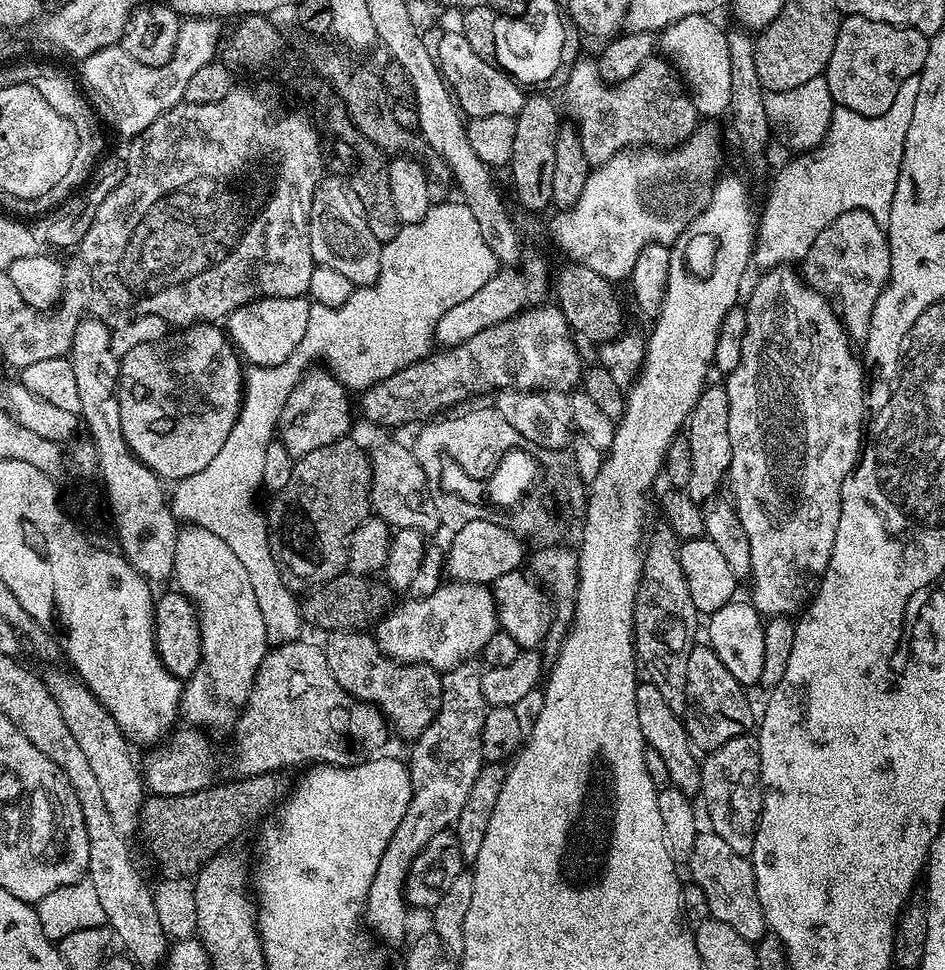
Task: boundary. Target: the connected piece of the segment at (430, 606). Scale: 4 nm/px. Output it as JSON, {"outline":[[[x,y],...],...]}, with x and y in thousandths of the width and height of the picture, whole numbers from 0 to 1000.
{"outline":[[[474,600],[449,618],[434,616],[433,620],[416,626],[399,640],[396,655],[403,672],[420,684],[453,685],[469,695],[476,689],[498,681],[499,675],[511,673],[514,662],[527,649],[525,616],[522,607],[514,602],[489,602]]]}

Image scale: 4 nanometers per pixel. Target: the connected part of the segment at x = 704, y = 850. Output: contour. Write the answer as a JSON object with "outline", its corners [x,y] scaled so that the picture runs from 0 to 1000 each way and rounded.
{"outline":[[[745,856],[737,861],[734,876],[726,889],[726,895],[730,897],[731,908],[746,919],[752,947],[767,952],[797,973],[812,962],[810,943],[806,942],[800,907],[797,905],[797,893],[790,884],[780,880],[752,856]]]}

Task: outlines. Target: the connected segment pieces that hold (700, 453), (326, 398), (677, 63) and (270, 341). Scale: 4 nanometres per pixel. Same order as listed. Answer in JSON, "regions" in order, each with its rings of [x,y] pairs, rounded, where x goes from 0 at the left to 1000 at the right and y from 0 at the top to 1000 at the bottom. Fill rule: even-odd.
{"regions":[[[[765,398],[746,399],[731,429],[726,434],[726,453],[730,456],[730,472],[734,472],[730,497],[726,504],[735,520],[744,521],[759,510],[758,507],[767,498],[770,481],[775,475],[775,457],[772,456],[772,419]]],[[[344,380],[331,381],[325,382],[308,403],[293,434],[294,454],[311,474],[340,460],[365,453],[372,435],[369,405],[364,396]]],[[[730,15],[699,32],[696,45],[699,55],[714,68],[728,98],[734,105],[738,119],[760,120],[770,115],[772,105],[772,60],[769,34],[762,31],[748,15]]],[[[278,305],[276,309],[267,309],[265,312],[248,319],[239,327],[239,341],[242,351],[246,353],[246,358],[263,376],[272,379],[289,379],[298,373],[303,373],[303,369],[307,369],[311,365],[311,361],[315,361],[315,357],[324,344],[324,336],[328,333],[330,314],[331,310],[326,305],[316,305],[315,307]]]]}

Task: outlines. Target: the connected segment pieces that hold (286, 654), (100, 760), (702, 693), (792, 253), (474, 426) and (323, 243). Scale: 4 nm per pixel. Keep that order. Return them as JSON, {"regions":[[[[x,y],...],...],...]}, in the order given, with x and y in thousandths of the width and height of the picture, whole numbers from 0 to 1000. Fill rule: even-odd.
{"regions":[[[[325,659],[308,660],[305,664],[285,667],[273,687],[273,695],[267,704],[262,723],[250,739],[250,796],[251,801],[272,800],[283,796],[295,796],[351,781],[356,771],[351,763],[360,767],[364,763],[364,751],[377,763],[389,771],[402,771],[413,760],[413,747],[401,730],[386,726],[362,711],[349,695],[347,684],[338,667],[325,664]]],[[[55,693],[49,697],[51,710],[55,713],[57,724],[61,724],[61,732],[66,732],[66,740],[70,740],[70,748],[74,748],[74,757],[78,757],[78,765],[83,765],[91,786],[95,786],[95,795],[99,797],[99,803],[108,814],[108,824],[121,847],[121,856],[129,863],[143,863],[148,832],[154,824],[154,809],[145,785],[144,788],[140,785],[138,764],[127,754],[125,744],[121,744],[117,736],[106,727],[106,723],[88,705],[69,693]]],[[[738,662],[730,670],[730,682],[726,682],[726,732],[722,739],[724,752],[728,754],[728,762],[732,764],[733,772],[748,777],[760,769],[772,765],[772,761],[790,759],[797,754],[796,726],[792,723],[788,706],[783,705],[768,687],[764,687],[764,678],[756,674],[756,670],[748,663]]],[[[972,78],[959,80],[950,91],[939,113],[933,119],[914,120],[898,111],[884,110],[879,128],[866,152],[841,160],[819,184],[813,206],[805,215],[801,234],[801,253],[797,259],[797,271],[806,278],[829,275],[847,267],[860,253],[861,246],[880,232],[887,224],[899,216],[912,215],[929,228],[939,228],[958,157],[958,140],[967,120],[967,104],[971,101]]],[[[524,420],[504,421],[501,425],[491,425],[488,429],[475,428],[473,431],[461,431],[456,435],[450,436],[449,441],[440,449],[440,458],[438,457],[438,465],[442,476],[447,480],[447,485],[451,489],[451,497],[453,503],[466,503],[466,462],[474,462],[485,474],[485,480],[489,478],[489,486],[486,490],[492,496],[497,494],[514,495],[523,489],[524,481],[532,470],[542,463],[558,463],[560,456],[554,449],[548,447],[548,443],[544,443],[544,439],[540,439],[540,435],[535,435],[532,427],[525,424]]],[[[344,180],[330,205],[326,222],[330,267],[335,273],[358,278],[377,295],[397,293],[404,274],[404,253],[400,245],[396,245],[396,237],[392,237],[384,213],[367,189],[359,180],[356,181]]]]}

